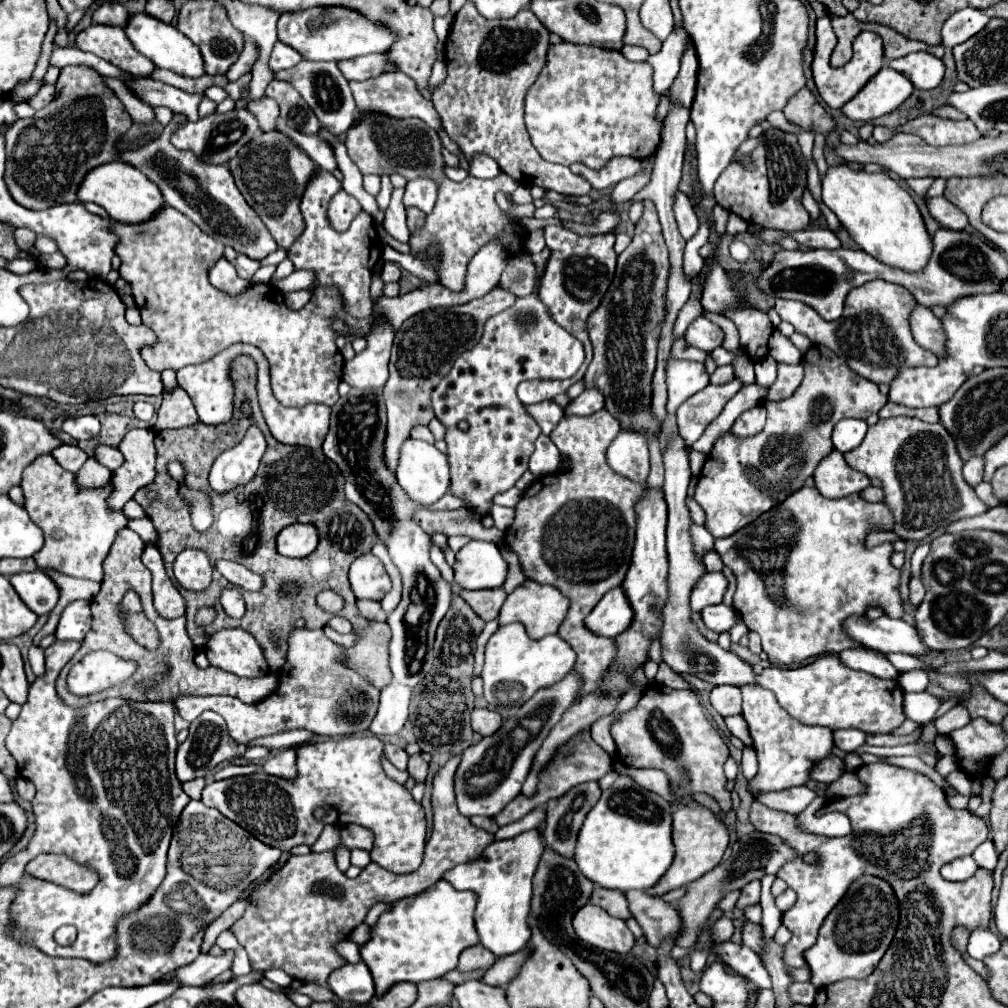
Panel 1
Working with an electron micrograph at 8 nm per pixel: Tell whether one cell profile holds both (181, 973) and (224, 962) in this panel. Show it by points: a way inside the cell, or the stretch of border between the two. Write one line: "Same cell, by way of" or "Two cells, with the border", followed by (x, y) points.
Same cell, by way of (218, 961)

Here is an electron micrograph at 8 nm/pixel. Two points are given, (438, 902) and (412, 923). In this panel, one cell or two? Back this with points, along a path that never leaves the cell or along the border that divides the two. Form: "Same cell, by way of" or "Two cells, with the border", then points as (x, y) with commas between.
Same cell, by way of (423, 910)

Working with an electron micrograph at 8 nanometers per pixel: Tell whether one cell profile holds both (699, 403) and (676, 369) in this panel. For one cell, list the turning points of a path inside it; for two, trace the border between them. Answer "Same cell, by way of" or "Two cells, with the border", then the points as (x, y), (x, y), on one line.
Two cells, with the border (676, 414), (677, 409), (688, 398), (697, 394), (700, 390), (709, 387), (709, 385)

